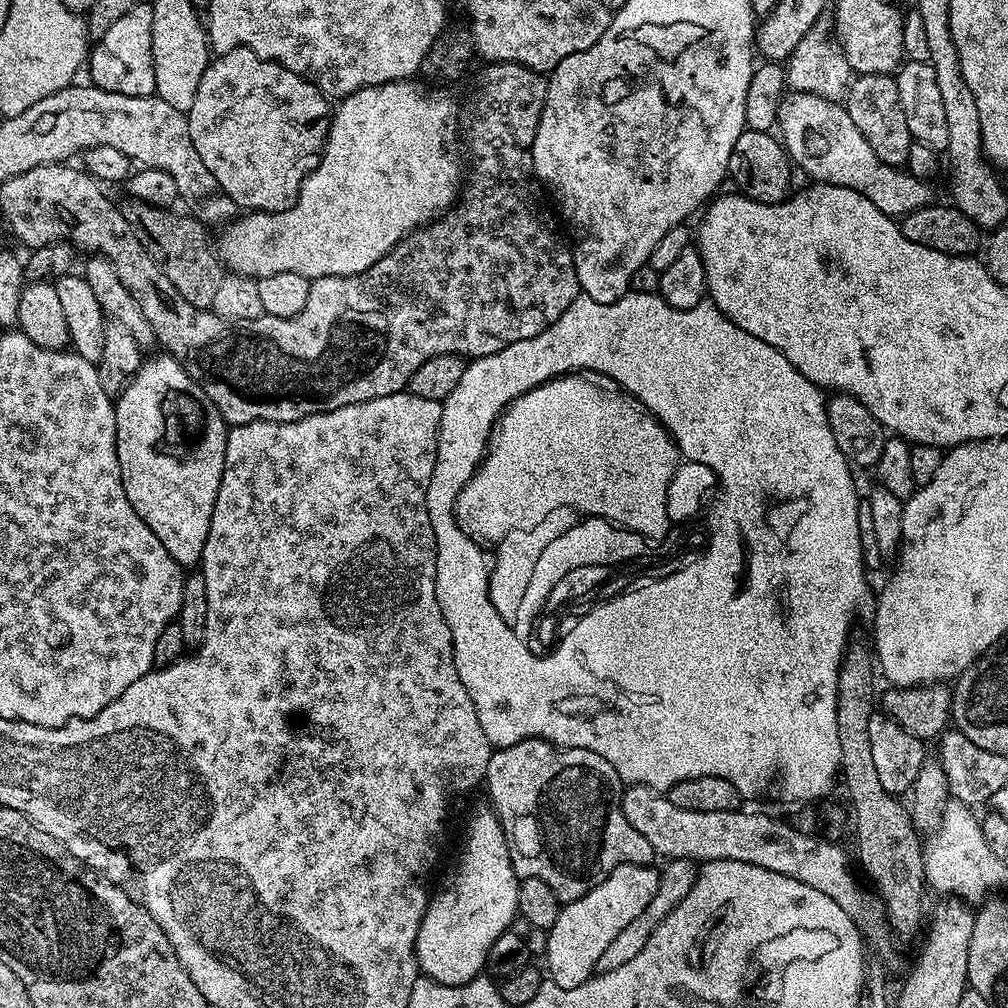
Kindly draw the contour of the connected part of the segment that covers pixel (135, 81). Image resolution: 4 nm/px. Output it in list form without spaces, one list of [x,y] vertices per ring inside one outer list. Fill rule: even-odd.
[[[142,2],[134,10],[122,14],[122,18],[118,18],[118,22],[114,22],[114,26],[110,26],[110,30],[95,41],[86,60],[86,72],[92,75],[91,83],[104,92],[126,96],[150,96],[155,93],[151,3]]]

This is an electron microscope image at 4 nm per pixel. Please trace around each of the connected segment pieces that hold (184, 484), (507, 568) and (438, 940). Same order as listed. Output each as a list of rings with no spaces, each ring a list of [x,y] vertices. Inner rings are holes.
[[[160,354],[150,364],[141,363],[136,375],[125,384],[114,407],[116,453],[126,498],[130,498],[130,506],[134,506],[138,518],[142,518],[142,522],[154,530],[158,542],[166,546],[166,554],[170,554],[181,569],[195,569],[204,558],[206,534],[210,530],[210,518],[222,482],[229,425],[224,423],[218,410],[204,397],[204,392],[189,378],[186,370],[167,354]]]
[[[588,374],[557,376],[537,388],[531,388],[529,392],[523,392],[500,413],[491,428],[483,459],[458,494],[453,495],[450,509],[452,524],[470,540],[480,555],[480,562],[486,568],[484,578],[492,584],[484,592],[492,604],[500,608],[506,620],[512,622],[514,610],[536,560],[536,546],[522,546],[532,550],[532,558],[528,558],[526,550],[518,558],[512,556],[512,474],[526,474],[526,480],[536,478],[532,474],[574,474],[576,488],[572,500],[578,500],[576,504],[580,508],[590,508],[606,516],[620,516],[620,512],[628,512],[632,504],[636,504],[636,508],[667,508],[667,487],[681,463],[682,457],[675,440],[664,440],[664,432],[660,432],[648,416],[640,416],[640,412],[636,412],[636,408],[632,408],[620,392],[596,388],[596,378]],[[614,494],[620,494],[618,504]],[[499,552],[500,568],[497,568],[496,555]]]
[[[495,811],[480,812],[468,824],[468,833],[464,836],[464,849],[460,852],[460,861],[448,880],[448,885],[440,893],[429,899],[424,916],[420,919],[414,941],[414,964],[427,979],[436,984],[468,984],[485,971],[490,946],[496,939],[513,927],[512,919],[517,919],[518,894],[520,880],[510,862],[510,850],[506,846],[500,817]]]

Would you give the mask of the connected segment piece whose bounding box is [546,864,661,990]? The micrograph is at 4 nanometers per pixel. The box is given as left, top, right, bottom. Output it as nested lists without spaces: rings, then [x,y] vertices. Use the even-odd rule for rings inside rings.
[[[623,864],[618,866],[594,890],[582,898],[567,901],[558,914],[558,922],[548,931],[549,946],[546,963],[551,983],[557,988],[569,990],[584,984],[593,973],[598,956],[622,927],[634,920],[659,888],[661,873],[655,867],[646,864]]]

